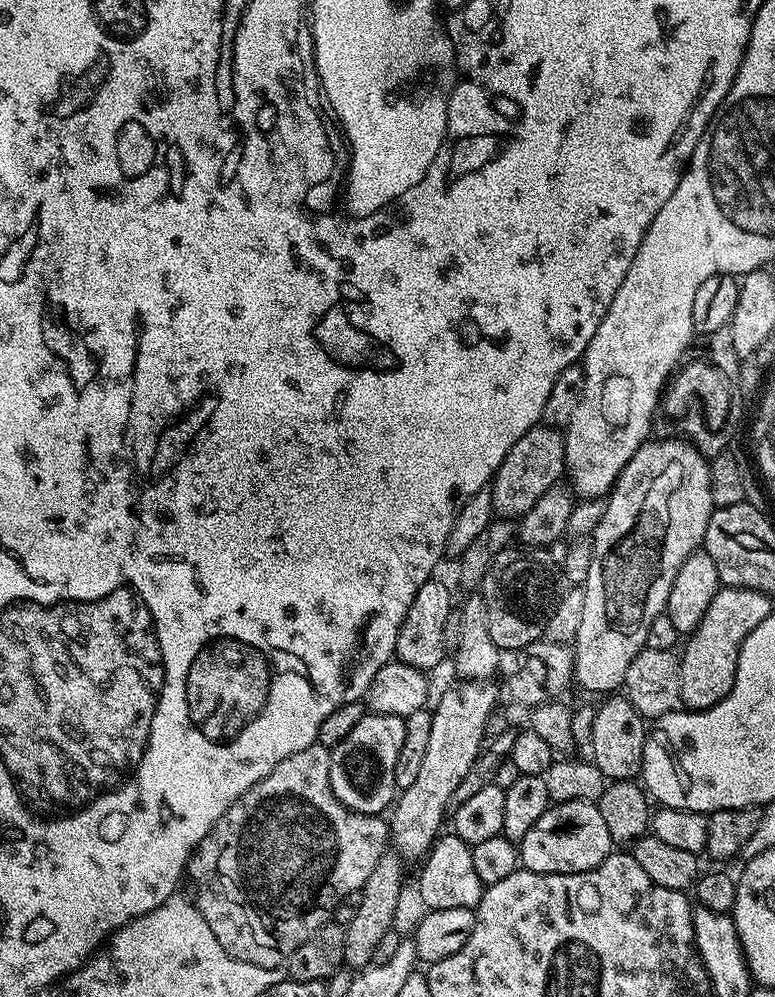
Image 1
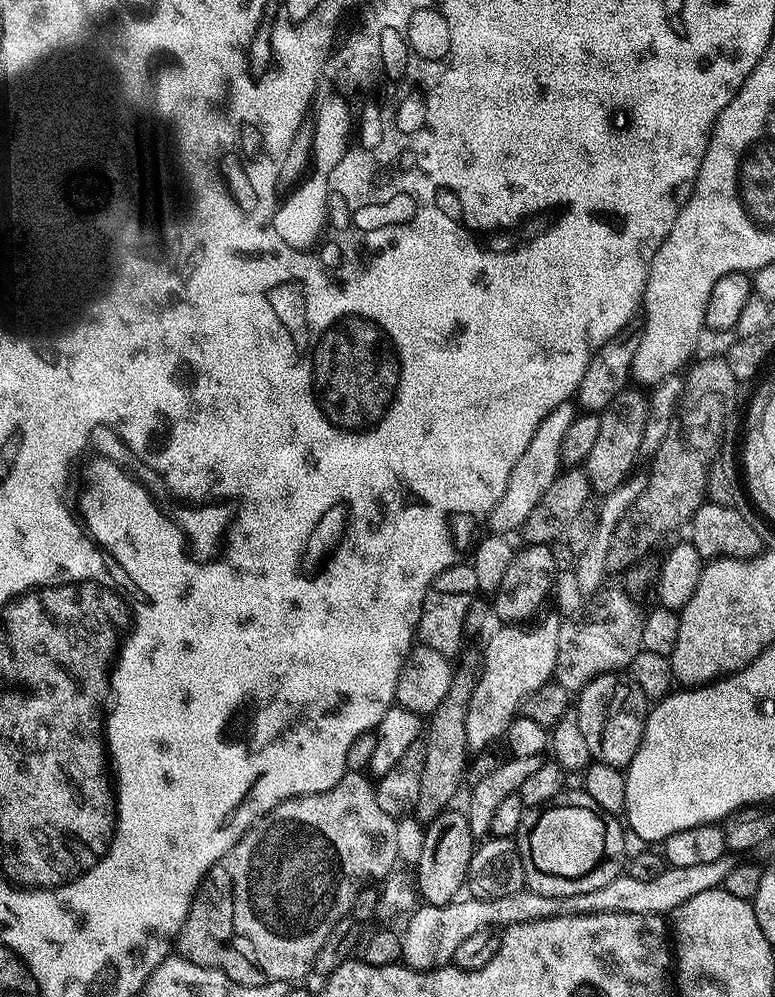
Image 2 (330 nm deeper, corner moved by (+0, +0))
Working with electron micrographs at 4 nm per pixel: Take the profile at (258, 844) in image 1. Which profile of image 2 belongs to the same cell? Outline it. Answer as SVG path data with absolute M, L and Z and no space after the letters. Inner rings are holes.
M347 771L339 782L330 786L330 790L322 790L309 796L295 796L278 806L274 806L274 810L270 810L260 820L257 820L244 833L243 838L226 854L222 854L222 858L218 858L218 862L214 862L212 869L204 875L204 881L200 883L200 889L197 890L190 910L186 914L186 922L181 926L179 934L176 935L175 951L183 960L189 960L198 966L214 968L223 965L224 956L220 953L220 947L223 946L228 932L237 932L248 943L248 952L252 955L253 962L265 972L265 977L268 980L303 981L300 979L307 972L313 971L318 958L318 950L322 950L322 942L326 942L330 930L334 930L334 926L341 916L347 916L351 913L354 898L358 898L358 890L362 890L373 882L383 881L384 877L397 867L396 855L400 852L400 832L396 829L396 824L398 824L397 817L386 814L386 810L382 810L382 806L378 806L373 781L364 772Z

